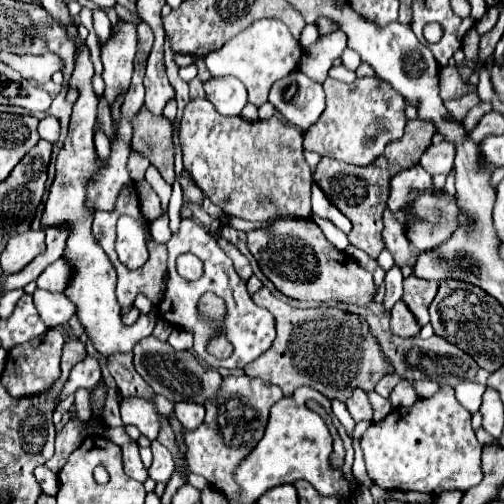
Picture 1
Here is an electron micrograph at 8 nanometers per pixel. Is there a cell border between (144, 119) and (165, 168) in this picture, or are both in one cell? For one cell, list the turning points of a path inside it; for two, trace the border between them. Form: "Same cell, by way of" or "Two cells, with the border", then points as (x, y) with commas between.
Same cell, by way of (158, 144)

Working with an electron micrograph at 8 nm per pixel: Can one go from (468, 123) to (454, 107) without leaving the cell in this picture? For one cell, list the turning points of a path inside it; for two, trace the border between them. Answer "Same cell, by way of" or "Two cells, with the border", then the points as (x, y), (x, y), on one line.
Two cells, with the border (462, 122), (462, 120), (466, 117), (466, 114), (472, 108), (475, 108), (477, 105), (480, 105), (481, 102)

